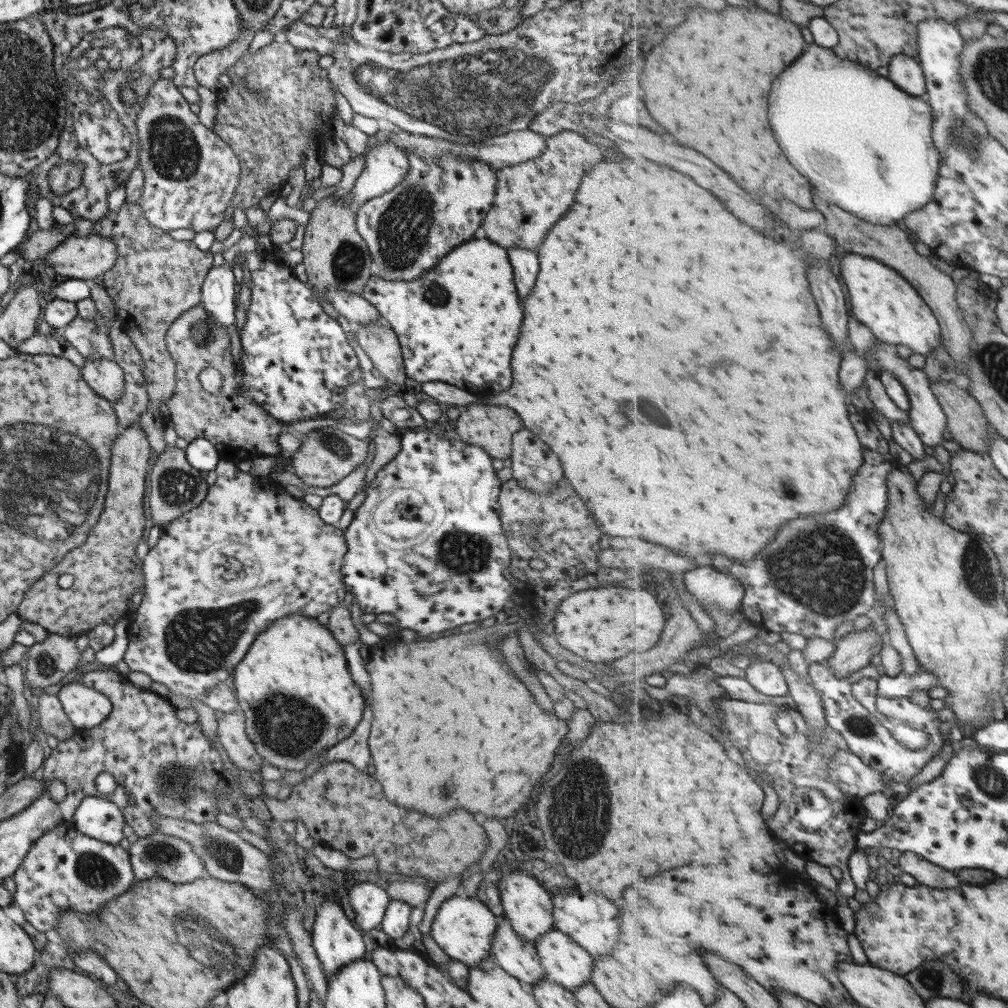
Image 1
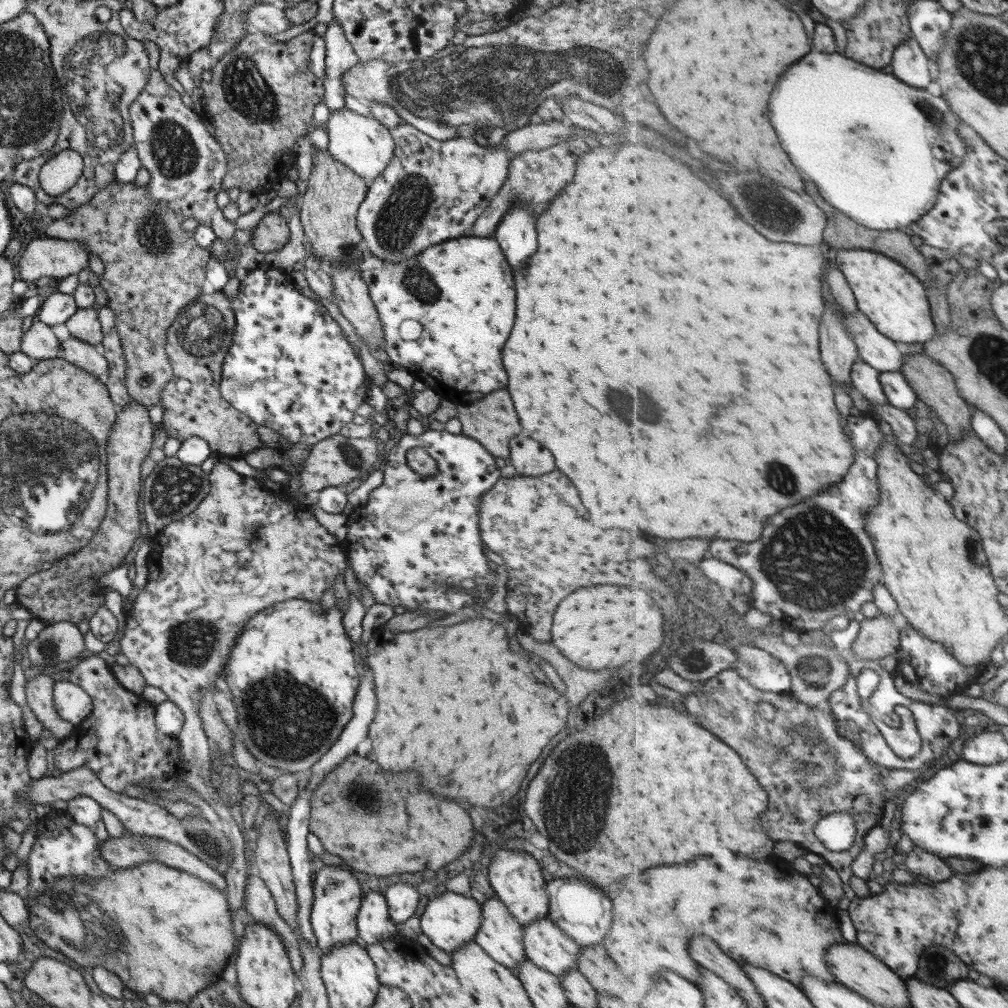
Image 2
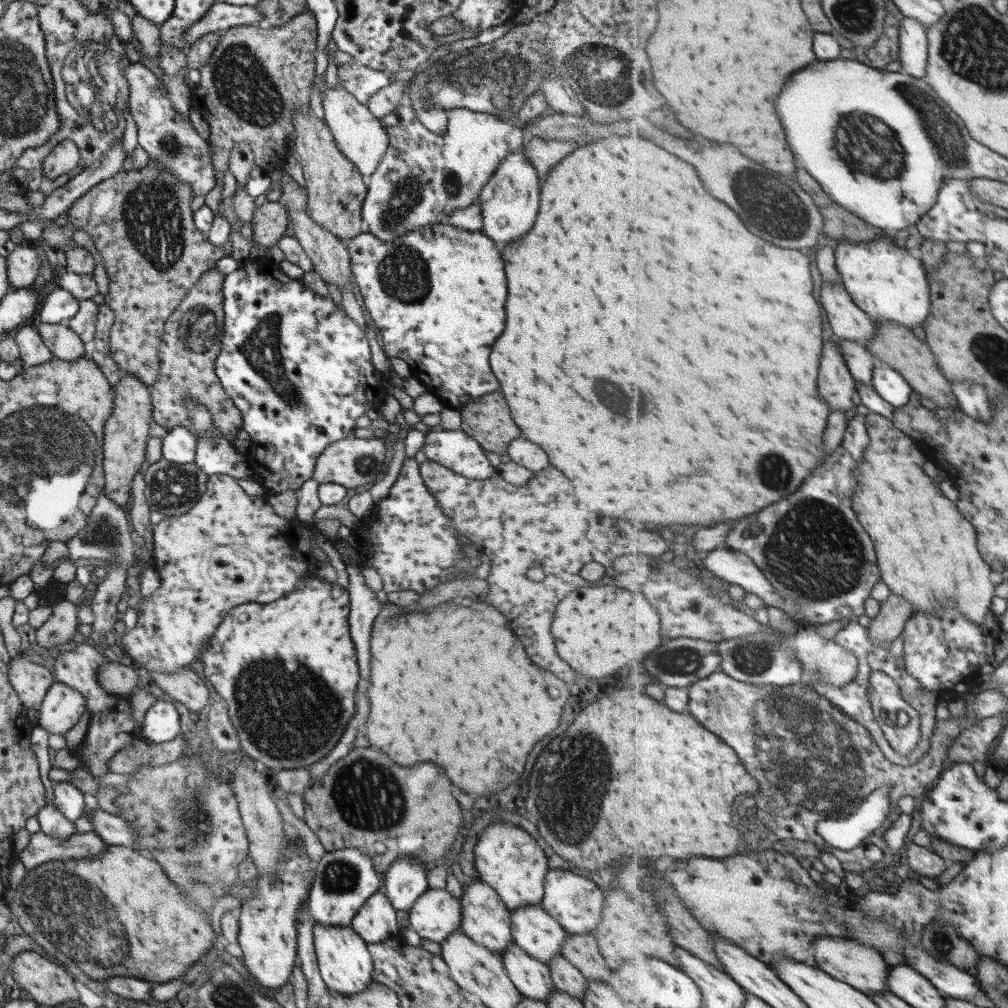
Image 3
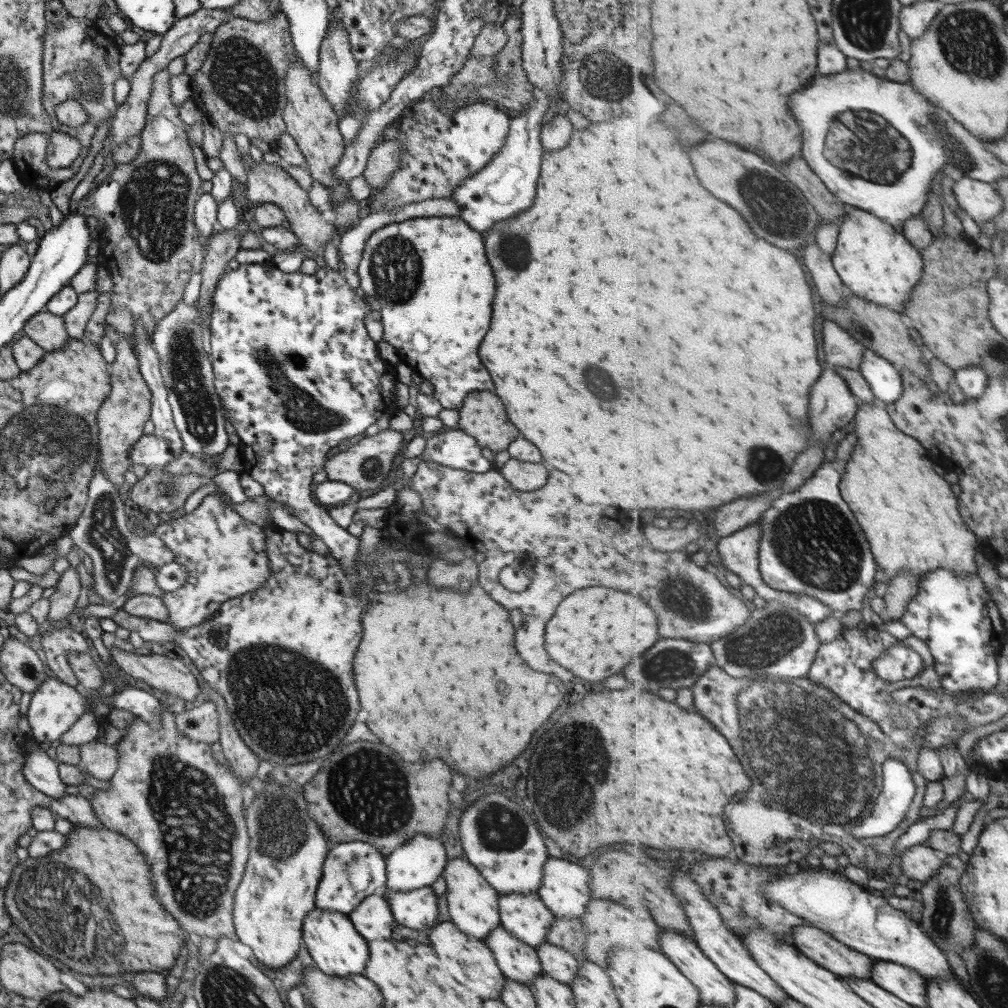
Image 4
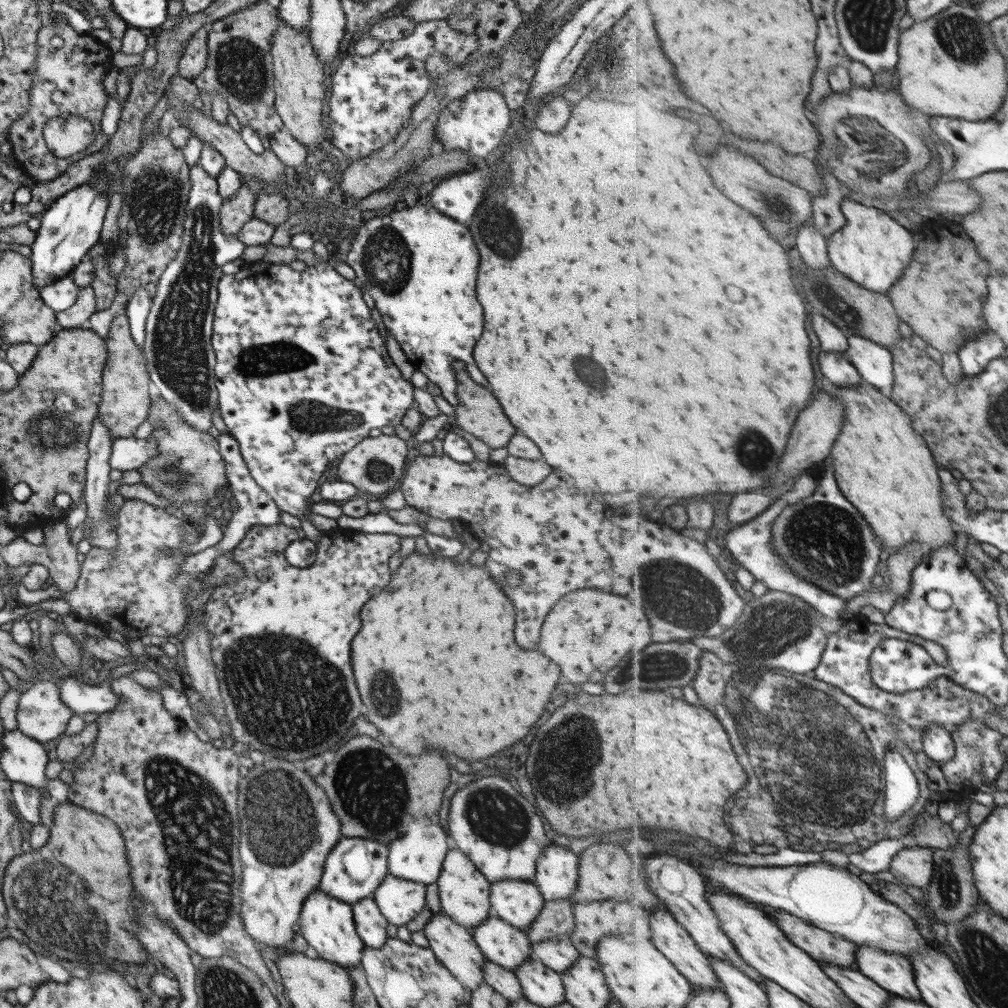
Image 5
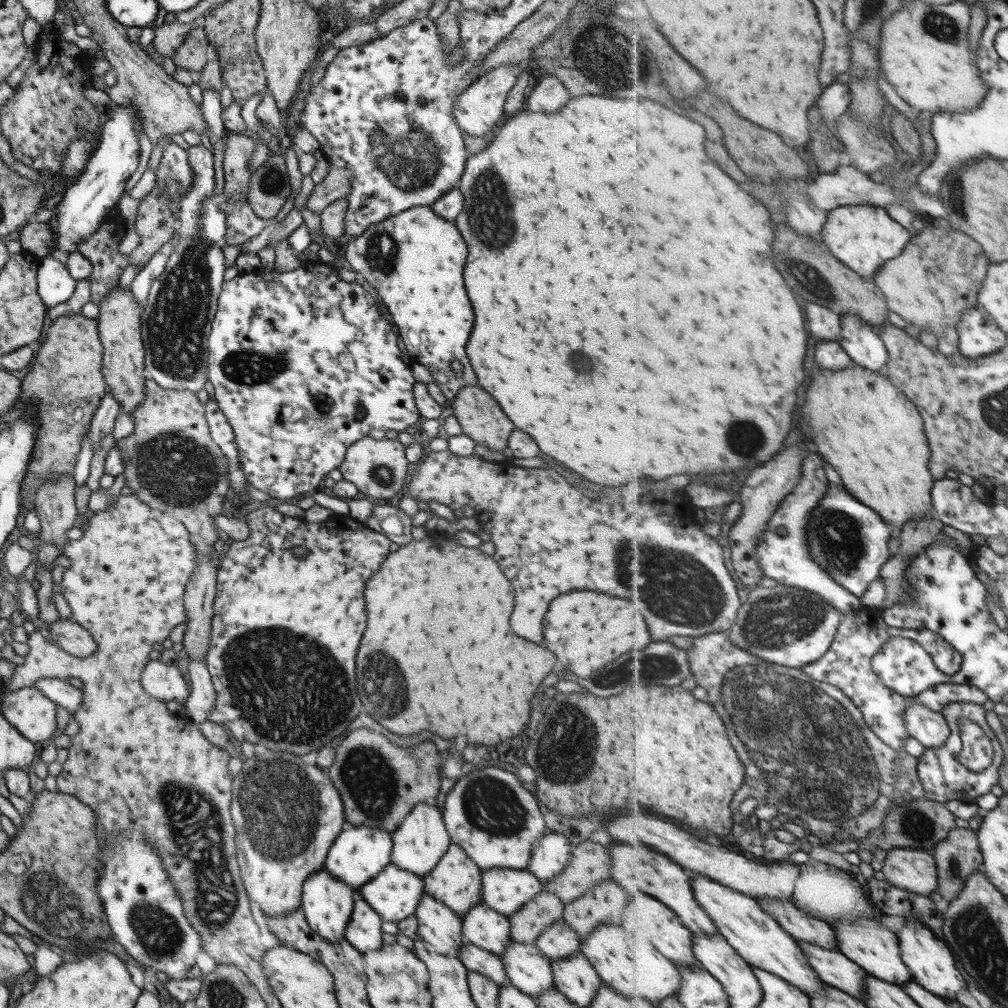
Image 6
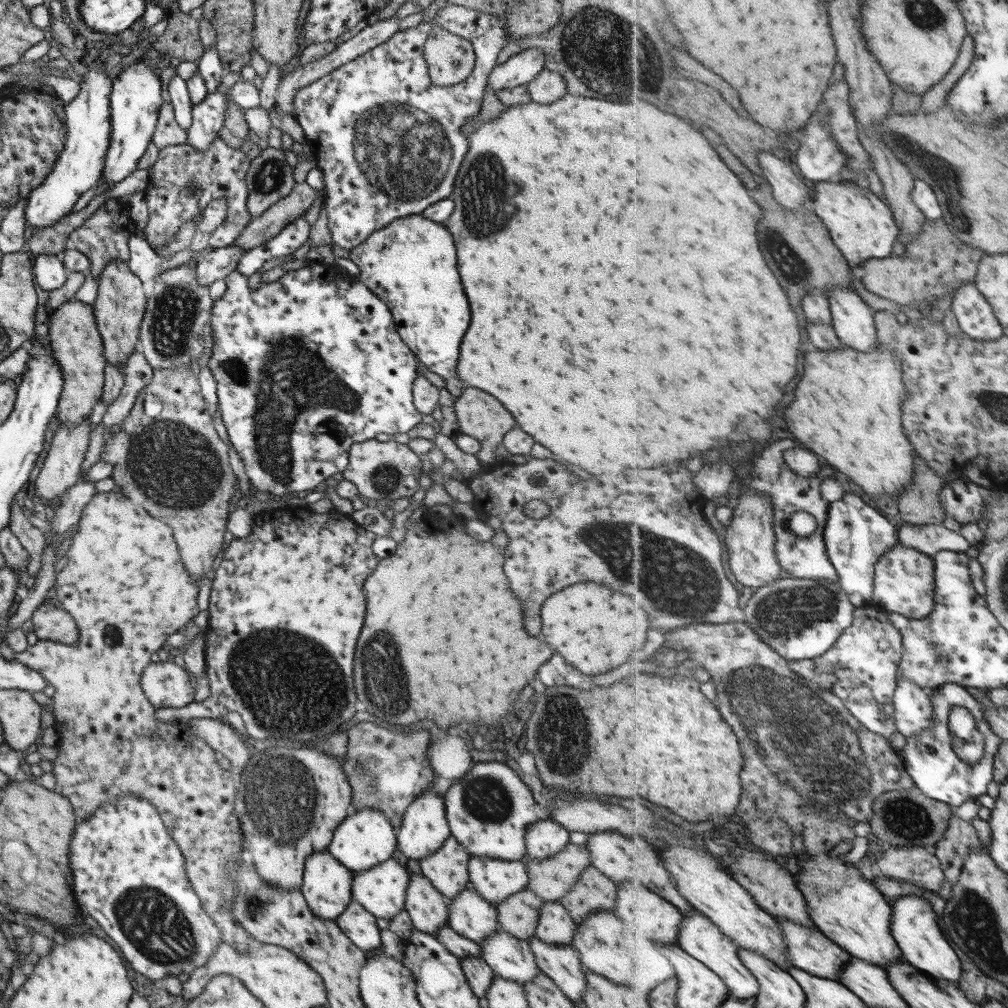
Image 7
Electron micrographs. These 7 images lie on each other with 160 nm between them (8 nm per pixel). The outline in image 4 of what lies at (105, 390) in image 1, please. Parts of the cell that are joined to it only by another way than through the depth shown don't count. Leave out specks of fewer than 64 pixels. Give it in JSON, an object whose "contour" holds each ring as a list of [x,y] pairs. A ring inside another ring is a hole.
{"contour":[[[45,310],[36,312],[26,320],[20,335],[30,338],[44,352],[63,349],[69,339],[62,317]]]}

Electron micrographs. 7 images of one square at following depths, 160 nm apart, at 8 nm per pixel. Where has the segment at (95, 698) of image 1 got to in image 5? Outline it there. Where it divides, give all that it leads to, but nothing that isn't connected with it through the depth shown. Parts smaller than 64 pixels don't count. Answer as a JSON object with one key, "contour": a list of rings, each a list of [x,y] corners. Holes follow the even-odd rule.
{"contour":[[[46,678],[20,694],[16,707],[16,729],[39,743],[61,736],[73,715],[60,701],[59,686]]]}

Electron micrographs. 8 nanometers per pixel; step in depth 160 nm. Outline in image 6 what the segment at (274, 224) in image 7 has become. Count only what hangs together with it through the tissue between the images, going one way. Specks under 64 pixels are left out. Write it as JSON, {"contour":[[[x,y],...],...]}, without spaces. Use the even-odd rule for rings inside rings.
{"contour":[[[331,167],[326,172],[325,178],[313,187],[303,206],[319,215],[335,200],[345,199],[349,187],[350,172],[346,168]]]}

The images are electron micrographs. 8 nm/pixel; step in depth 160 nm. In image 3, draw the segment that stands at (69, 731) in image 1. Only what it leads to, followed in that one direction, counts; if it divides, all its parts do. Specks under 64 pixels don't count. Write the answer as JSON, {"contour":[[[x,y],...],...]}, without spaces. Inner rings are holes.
{"contour":[[[23,654],[16,655],[8,662],[7,679],[22,705],[34,708],[36,712],[54,682],[47,668],[25,660]]]}

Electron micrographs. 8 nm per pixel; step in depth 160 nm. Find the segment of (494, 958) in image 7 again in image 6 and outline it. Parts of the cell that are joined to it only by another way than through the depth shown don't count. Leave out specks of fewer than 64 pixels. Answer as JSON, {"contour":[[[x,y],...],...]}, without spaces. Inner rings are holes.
{"contour":[[[511,940],[509,944],[506,944],[499,957],[505,976],[508,978],[507,984],[518,988],[523,994],[535,998],[539,993],[554,986],[549,966],[550,961],[534,943],[524,945]]]}

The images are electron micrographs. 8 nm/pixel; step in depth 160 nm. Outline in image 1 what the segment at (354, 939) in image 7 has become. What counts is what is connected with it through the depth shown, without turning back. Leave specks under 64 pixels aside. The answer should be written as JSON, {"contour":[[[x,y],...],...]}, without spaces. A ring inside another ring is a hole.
{"contour":[[[367,877],[353,885],[349,889],[349,904],[357,926],[368,933],[371,928],[379,928],[389,899],[387,893]]]}

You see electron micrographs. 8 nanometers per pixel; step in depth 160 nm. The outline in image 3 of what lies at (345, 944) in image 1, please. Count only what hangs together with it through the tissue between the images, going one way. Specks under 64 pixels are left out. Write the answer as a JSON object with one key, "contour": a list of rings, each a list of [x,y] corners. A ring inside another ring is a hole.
{"contour":[[[342,848],[325,852],[316,862],[313,870],[310,891],[306,905],[311,920],[321,926],[350,926],[357,909],[376,892],[379,886],[379,875],[374,869],[372,860],[356,848]]]}

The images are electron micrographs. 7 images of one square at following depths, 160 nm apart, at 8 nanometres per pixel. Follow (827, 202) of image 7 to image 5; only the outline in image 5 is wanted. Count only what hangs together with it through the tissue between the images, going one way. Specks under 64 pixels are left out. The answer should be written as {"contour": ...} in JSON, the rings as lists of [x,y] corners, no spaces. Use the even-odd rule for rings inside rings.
{"contour":[[[846,198],[841,204],[846,225],[828,238],[828,253],[832,266],[847,278],[876,293],[888,294],[913,262],[914,231],[898,224],[887,212]]]}

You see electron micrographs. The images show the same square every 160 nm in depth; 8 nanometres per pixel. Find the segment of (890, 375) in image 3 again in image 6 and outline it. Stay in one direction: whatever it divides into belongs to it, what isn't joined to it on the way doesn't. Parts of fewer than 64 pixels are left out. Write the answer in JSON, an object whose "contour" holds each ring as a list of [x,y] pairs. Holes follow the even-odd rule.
{"contour":[[[844,314],[841,319],[840,343],[855,364],[875,372],[885,371],[890,361],[890,354],[886,343],[874,326],[856,314]]]}

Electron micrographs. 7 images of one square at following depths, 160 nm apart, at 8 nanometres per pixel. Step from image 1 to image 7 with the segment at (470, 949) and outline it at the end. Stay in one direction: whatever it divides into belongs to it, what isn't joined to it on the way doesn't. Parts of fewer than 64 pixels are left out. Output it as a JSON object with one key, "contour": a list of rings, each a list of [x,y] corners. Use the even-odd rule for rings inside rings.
{"contour":[[[397,856],[352,874],[351,896],[375,918],[390,919],[404,908],[409,871]]]}

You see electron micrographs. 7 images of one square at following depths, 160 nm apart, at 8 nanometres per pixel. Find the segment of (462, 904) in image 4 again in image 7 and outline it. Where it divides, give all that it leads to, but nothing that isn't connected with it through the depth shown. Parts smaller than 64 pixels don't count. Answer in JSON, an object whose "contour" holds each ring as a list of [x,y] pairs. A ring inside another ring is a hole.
{"contour":[[[449,835],[435,851],[416,863],[420,873],[445,897],[451,900],[463,887],[469,886],[468,852]]]}

